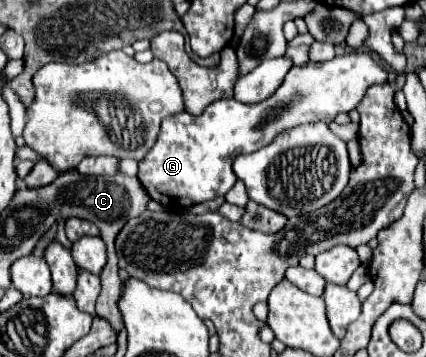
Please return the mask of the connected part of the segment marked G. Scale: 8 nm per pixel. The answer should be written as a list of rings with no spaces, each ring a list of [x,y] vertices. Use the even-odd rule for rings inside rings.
[[[368,53],[336,55],[324,63],[294,65],[276,93],[264,103],[246,105],[236,99],[224,99],[212,103],[200,117],[186,111],[176,113],[164,119],[156,145],[138,163],[138,179],[150,199],[164,207],[192,207],[226,195],[238,179],[232,171],[232,161],[238,155],[266,147],[288,127],[312,121],[330,123],[338,113],[350,113],[358,107],[366,89],[384,83],[386,77],[386,67]]]

